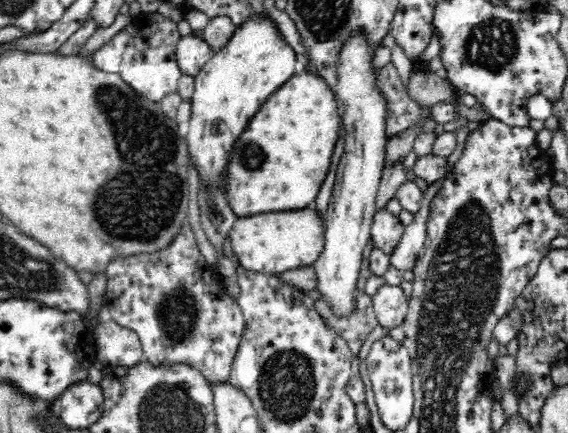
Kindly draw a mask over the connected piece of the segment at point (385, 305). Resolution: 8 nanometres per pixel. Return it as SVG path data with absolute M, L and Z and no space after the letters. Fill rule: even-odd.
M380 286L373 296L373 309L383 327L395 327L405 321L409 299L400 286Z

